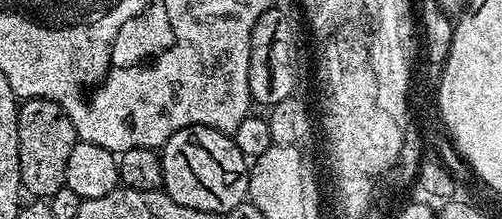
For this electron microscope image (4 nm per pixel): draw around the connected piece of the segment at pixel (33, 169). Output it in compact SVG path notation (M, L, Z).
M27 99L18 109L18 156L20 157L20 181L23 192L38 201L48 201L60 189L66 185L68 173L68 157L74 146L79 143L79 137L68 113L56 101L47 99Z

